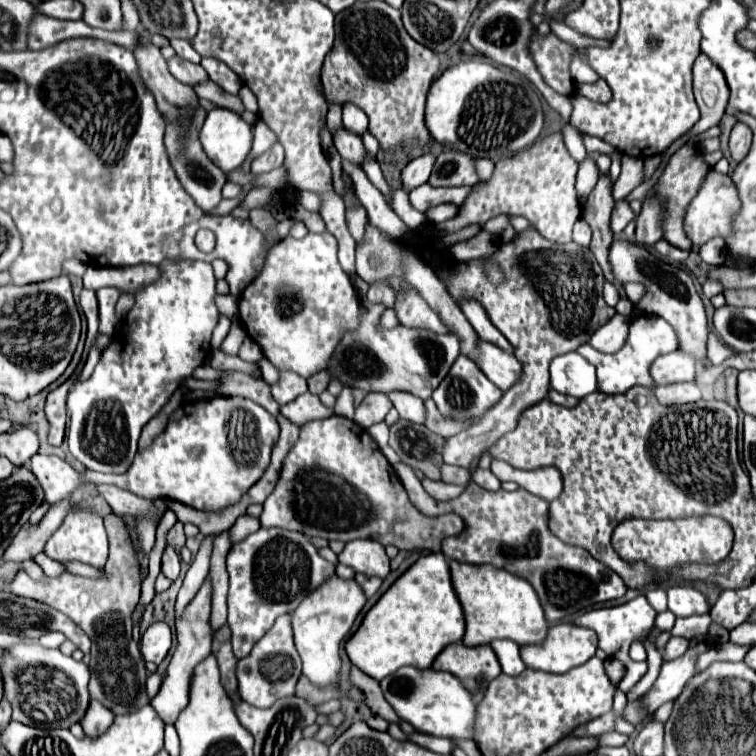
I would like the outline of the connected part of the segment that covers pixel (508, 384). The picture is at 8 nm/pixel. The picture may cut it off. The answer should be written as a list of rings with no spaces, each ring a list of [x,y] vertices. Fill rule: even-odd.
[[[479,341],[477,365],[487,375],[487,379],[503,391],[511,389],[523,373],[523,365],[513,353],[505,353],[503,349],[485,341]]]

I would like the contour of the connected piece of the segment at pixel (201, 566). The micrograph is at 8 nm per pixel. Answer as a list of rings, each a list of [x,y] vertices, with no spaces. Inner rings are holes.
[[[207,535],[203,541],[201,541],[201,547],[185,575],[185,581],[183,581],[183,587],[179,591],[179,597],[177,597],[177,605],[175,605],[175,611],[177,615],[183,613],[183,607],[187,607],[187,603],[193,599],[195,591],[199,591],[203,579],[207,577],[209,573],[209,563],[211,563],[211,551],[213,551],[213,539],[216,535]]]

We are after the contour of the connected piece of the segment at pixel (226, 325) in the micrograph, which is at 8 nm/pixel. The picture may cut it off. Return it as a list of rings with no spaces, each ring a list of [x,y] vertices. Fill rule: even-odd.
[[[220,315],[219,322],[213,331],[210,341],[213,350],[216,350],[217,348],[219,349],[221,343],[229,332],[231,324],[232,322],[227,317]]]

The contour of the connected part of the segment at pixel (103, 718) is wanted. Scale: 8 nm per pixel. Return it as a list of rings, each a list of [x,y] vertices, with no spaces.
[[[91,701],[91,707],[87,709],[87,715],[83,717],[83,731],[87,737],[99,737],[103,735],[111,723],[113,723],[113,713],[107,711],[107,707],[103,707],[99,701]]]

